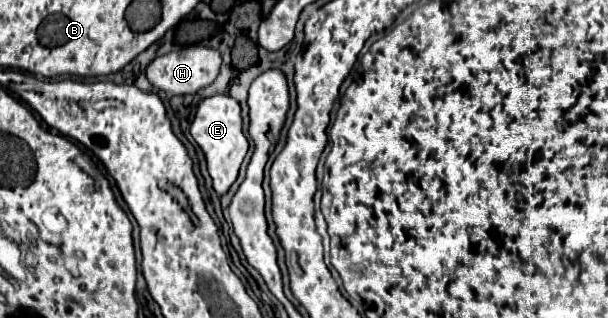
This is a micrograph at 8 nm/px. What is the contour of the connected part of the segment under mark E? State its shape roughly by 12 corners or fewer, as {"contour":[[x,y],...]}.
{"contour":[[205,98],[191,136],[217,194],[235,182],[249,142],[241,106]]}

